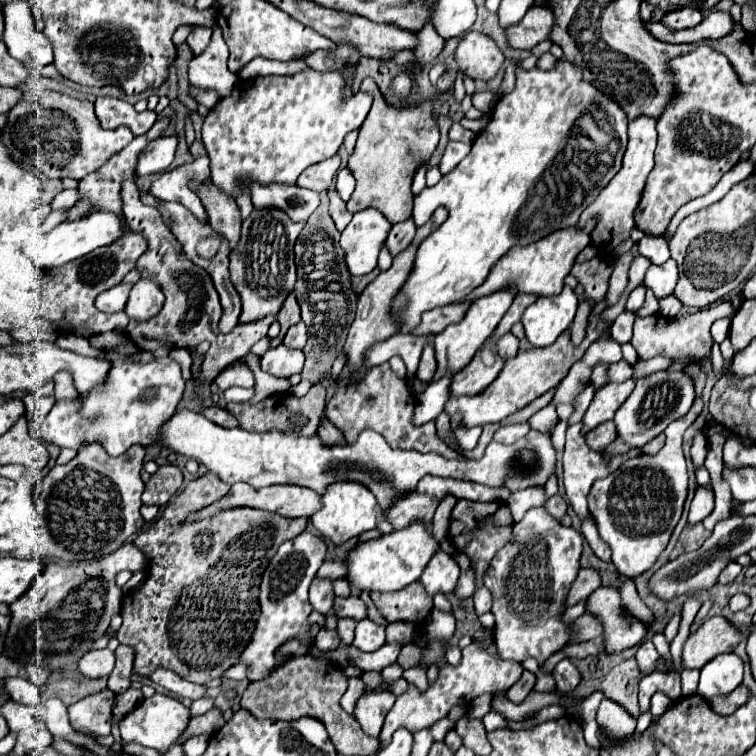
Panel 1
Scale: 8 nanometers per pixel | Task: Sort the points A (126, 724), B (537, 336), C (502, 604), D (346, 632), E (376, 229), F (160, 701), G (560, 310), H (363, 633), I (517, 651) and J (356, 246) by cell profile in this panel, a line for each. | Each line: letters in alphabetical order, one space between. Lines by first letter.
A F
B G
C I
D
E J
H

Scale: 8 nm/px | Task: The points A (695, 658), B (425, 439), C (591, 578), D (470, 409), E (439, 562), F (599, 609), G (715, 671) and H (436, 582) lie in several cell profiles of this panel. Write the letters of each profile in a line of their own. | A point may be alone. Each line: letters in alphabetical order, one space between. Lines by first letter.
A
B
C
D
E H
F
G

